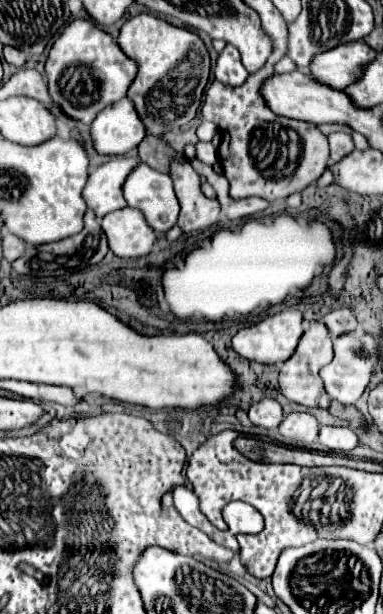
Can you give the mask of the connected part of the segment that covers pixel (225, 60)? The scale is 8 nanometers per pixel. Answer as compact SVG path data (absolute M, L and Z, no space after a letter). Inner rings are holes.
M227 44L215 64L215 78L229 86L241 86L247 80L247 76L249 72L241 64L239 50L233 44Z

